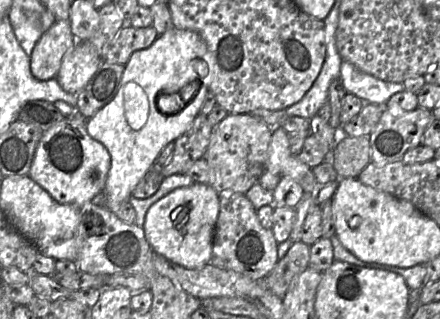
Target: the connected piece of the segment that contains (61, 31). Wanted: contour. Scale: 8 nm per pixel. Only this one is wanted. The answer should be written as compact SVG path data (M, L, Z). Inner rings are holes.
M57 20L41 36L30 56L31 73L37 80L47 81L57 76L65 55L76 44L70 20Z

